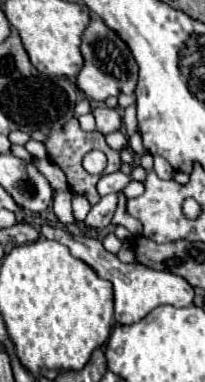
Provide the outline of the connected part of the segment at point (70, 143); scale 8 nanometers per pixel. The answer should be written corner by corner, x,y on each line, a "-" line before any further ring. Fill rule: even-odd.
72,118
70,122
66,122
60,130
50,130
50,132
46,134
44,146
46,146
48,158
50,158
56,166
60,166
60,170
66,174
68,184
70,184
70,190
76,192
76,194
86,196
86,200
88,200
90,204
96,204
96,202
100,200
100,196
98,196
98,192
96,192
96,182
98,182
100,176
92,176
92,174
88,174
88,172
82,168
82,158
84,158
84,154
90,152
90,150
102,150
102,152
108,156
108,166
106,166
104,174
112,174
112,172
120,170
120,164
122,164
122,162
120,162
120,154
106,144
104,136
102,136
100,132
84,132
84,130
80,128
80,124
78,124
78,118

